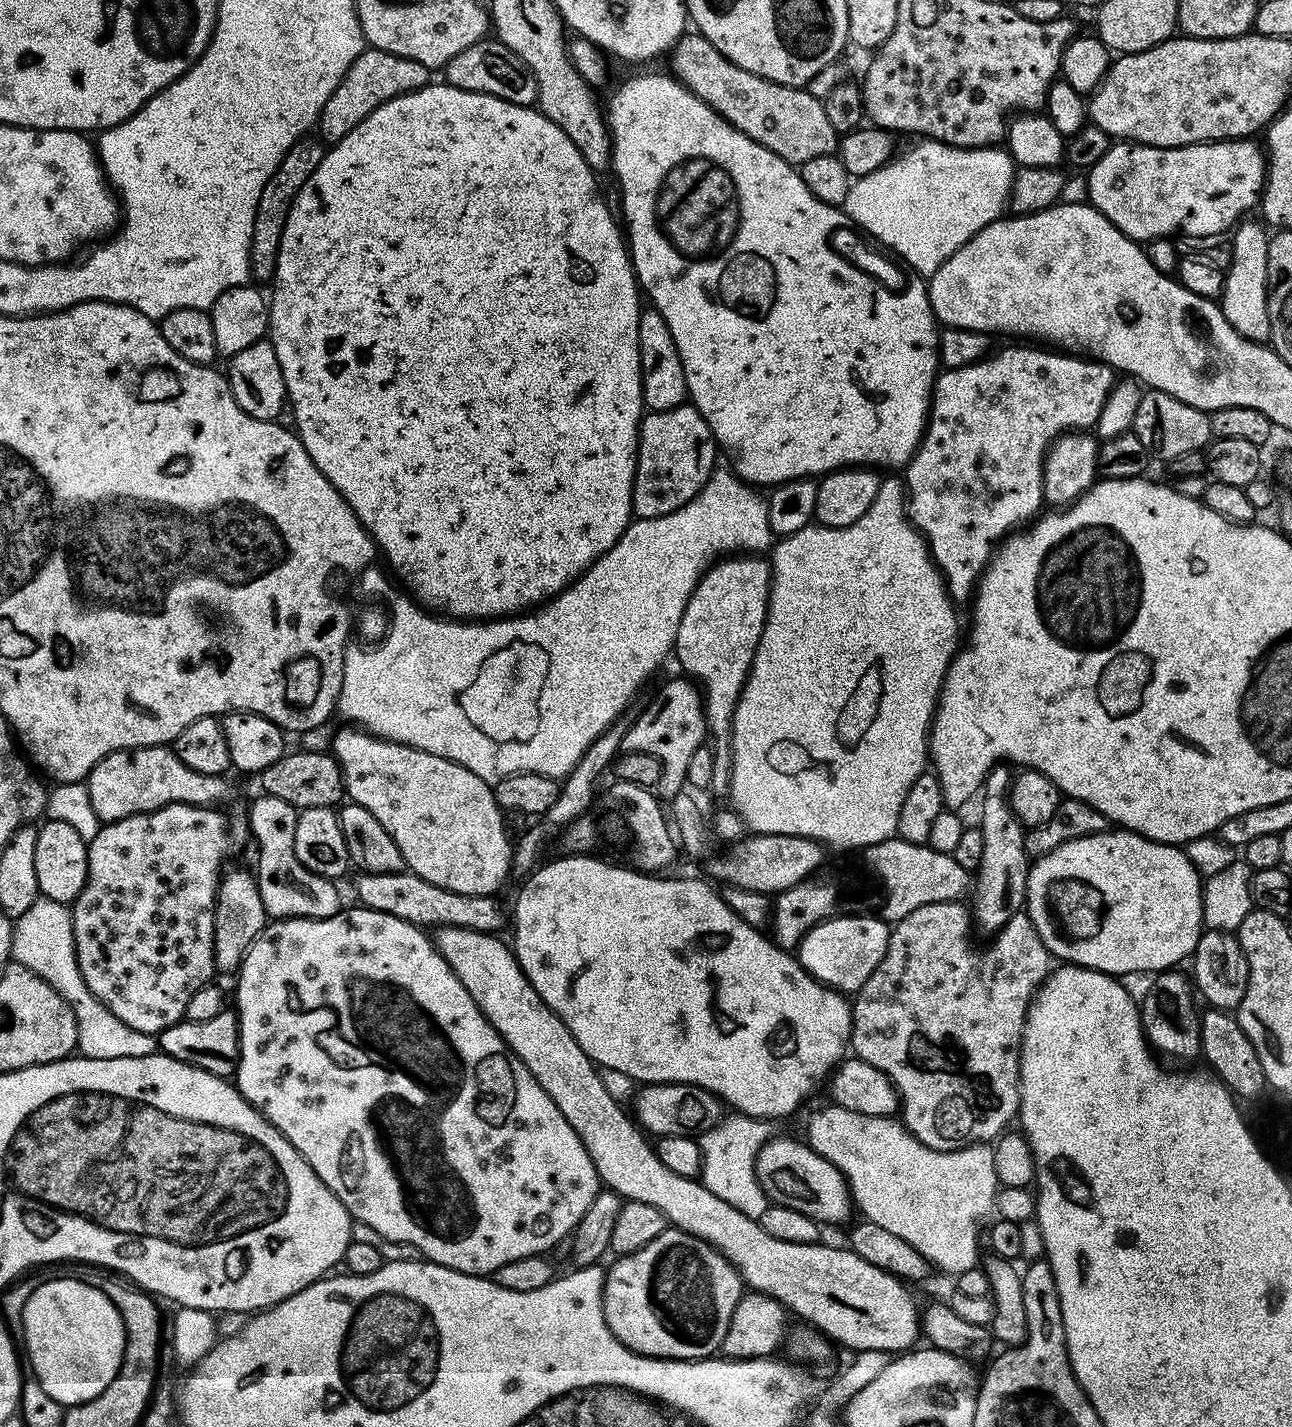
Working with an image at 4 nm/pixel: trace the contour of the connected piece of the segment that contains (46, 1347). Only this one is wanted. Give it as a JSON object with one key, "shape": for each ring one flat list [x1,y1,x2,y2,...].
{"shape":[[55,1280,38,1286,24,1307,22,1339,32,1363,31,1375,50,1398,65,1406,98,1398,122,1366,122,1318,102,1290,81,1280]]}

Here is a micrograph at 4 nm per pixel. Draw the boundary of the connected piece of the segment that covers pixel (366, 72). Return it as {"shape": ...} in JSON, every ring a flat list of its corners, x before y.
{"shape":[[371,46,365,47,364,52,354,58,354,66,346,70,342,82,338,82,338,90,334,90,330,98,326,98,326,106,322,106,318,121,319,139,328,146,338,143,342,138,346,138,346,134,350,134,350,130,354,130,354,126,374,114,378,106,399,96,416,92,428,83,430,70,422,66,422,62,414,62,414,58,402,58,398,54,390,54,386,50]]}

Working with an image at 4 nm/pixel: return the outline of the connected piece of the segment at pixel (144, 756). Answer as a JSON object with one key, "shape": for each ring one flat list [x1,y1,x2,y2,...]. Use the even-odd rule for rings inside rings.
{"shape":[[157,746,155,748,123,748,120,752,102,758,102,762,98,762,88,775,86,783,94,812,104,824,112,824,116,820,137,816,143,812,153,812,171,804,219,805,219,800,226,799,232,792,231,786,226,781,224,776,198,774,198,770,190,770,190,766,186,766,177,758,171,747]]}

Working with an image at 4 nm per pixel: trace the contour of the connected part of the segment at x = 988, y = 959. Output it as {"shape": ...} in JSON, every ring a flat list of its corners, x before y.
{"shape":[[934,902,930,906,918,906,906,918,895,921,894,927,888,933,888,946,882,962,870,974,860,991,855,993,852,1005,852,1038,850,1048,859,1059,870,1062,870,1066,878,1066,892,1079,896,1092,900,1095,900,1112,902,1123,918,1142,938,1151,954,1151,965,1148,968,1144,982,1144,995,1141,1004,1135,1008,1124,1017,1119,1020,1110,1020,1063,1021,1048,1024,1042,1024,1023,1028,1020,1028,1009,1031,1008,1036,993,1040,991,1044,981,1050,975,1048,947,1042,942,1034,922,1027,914,1017,914,1010,922,991,937,989,948,976,949,972,941,974,933,974,916,964,902]]}

